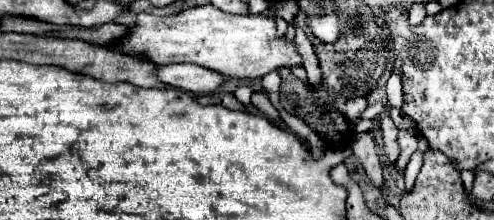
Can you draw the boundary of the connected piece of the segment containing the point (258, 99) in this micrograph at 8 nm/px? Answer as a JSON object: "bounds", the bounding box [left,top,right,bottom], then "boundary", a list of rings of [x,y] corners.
{"bounds":[252,92,282,124],"boundary":[[[254,92],[252,94],[252,104],[264,114],[264,116],[268,116],[272,122],[276,122],[276,124],[282,124],[282,118],[280,118],[280,114],[278,114],[278,110],[270,104],[270,100],[264,96],[264,94],[258,94],[258,92]]]}

